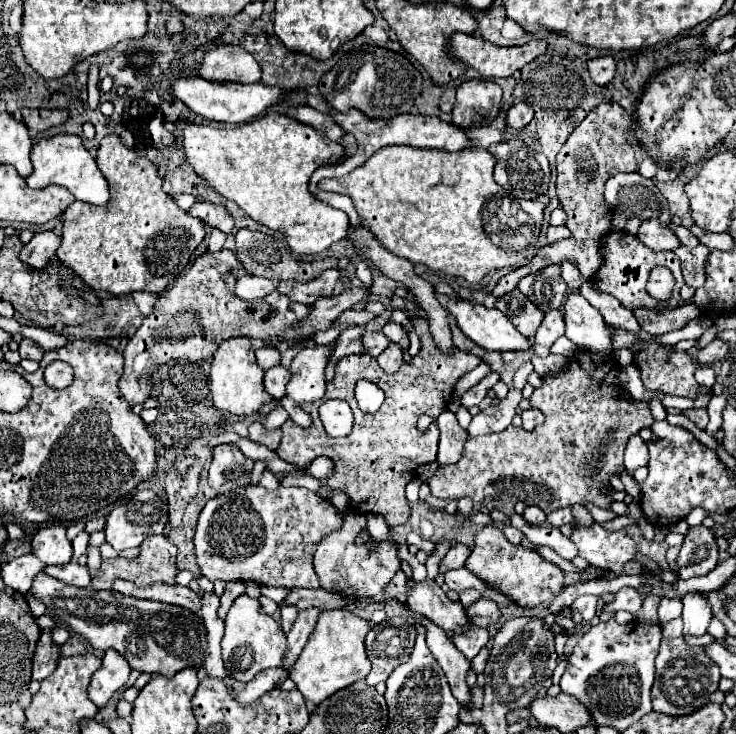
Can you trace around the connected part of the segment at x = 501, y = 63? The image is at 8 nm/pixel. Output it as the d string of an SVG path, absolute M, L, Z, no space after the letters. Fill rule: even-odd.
M454 33L448 41L450 53L460 59L466 61L468 67L476 69L482 77L510 77L514 71L522 69L526 63L530 63L532 59L536 59L538 55L542 55L548 47L548 43L544 39L532 39L524 45L516 45L516 47L502 47L502 45L494 45L482 37L476 35L464 35L464 33Z

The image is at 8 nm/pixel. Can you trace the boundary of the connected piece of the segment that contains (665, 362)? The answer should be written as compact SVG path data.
M644 345L634 353L634 363L642 371L642 381L648 389L668 395L696 399L700 385L694 379L696 365L688 353L672 353L670 345Z

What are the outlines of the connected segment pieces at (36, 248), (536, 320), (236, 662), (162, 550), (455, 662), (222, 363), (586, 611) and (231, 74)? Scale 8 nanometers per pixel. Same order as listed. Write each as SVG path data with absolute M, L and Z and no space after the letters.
M40 231L34 235L30 243L24 245L24 249L20 251L20 259L34 269L36 267L42 269L56 255L58 247L60 247L60 235L56 235L54 231Z
M518 289L500 297L496 301L496 309L500 309L514 323L514 327L528 339L534 337L544 319L544 313L536 305L532 305L532 301L528 301L528 297L524 297Z
M246 593L240 595L228 615L226 615L226 633L222 637L222 659L226 673L236 681L252 681L260 671L270 667L282 667L288 643L282 627L266 613L262 613L258 599L248 597Z
M154 535L144 539L144 545L140 545L140 555L134 559L126 559L126 557L116 557L116 559L108 559L102 563L98 577L92 581L94 589L110 589L114 579L126 579L132 581L134 585L148 585L154 581L164 581L164 583L174 583L178 575L176 569L176 547L168 541L166 535Z
M404 603L404 611L416 621L416 625L422 625L426 629L426 643L432 655L436 657L436 661L440 663L440 667L444 669L454 697L462 701L462 705L468 705L470 687L466 685L466 673L470 669L470 661L458 651L458 647L452 641L448 641L448 637L444 637L444 629L436 627L432 621L426 621L420 613L408 609L406 603Z
M234 337L220 343L212 359L210 383L212 383L214 407L224 413L254 415L260 411L262 405L272 403L272 395L264 389L264 369L256 363L254 347L248 337Z
M582 595L570 605L570 609L578 611L584 617L584 621L590 621L596 615L596 601L598 601L596 595Z
M214 45L204 53L196 73L208 81L260 81L260 65L246 49L238 45Z

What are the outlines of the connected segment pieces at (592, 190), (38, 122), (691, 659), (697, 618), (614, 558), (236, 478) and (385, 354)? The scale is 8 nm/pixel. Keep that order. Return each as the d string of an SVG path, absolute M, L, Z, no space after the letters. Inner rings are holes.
M600 103L586 119L572 131L564 149L556 157L556 189L560 205L566 209L566 226L578 240L600 238L611 227L612 211L604 201L604 181L616 173L630 173L638 169L634 149L628 143L634 119L618 103ZM628 145L628 147L626 147Z
M22 109L24 123L32 131L46 131L54 125L62 125L68 119L66 109Z
M674 619L662 625L662 647L656 657L656 679L652 687L654 711L664 715L688 715L708 703L710 693L718 689L720 669L706 655L704 647L690 647L682 639L682 621Z
M692 591L682 597L684 603L684 635L704 635L712 621L712 605L702 591Z
M598 523L592 527L574 527L570 539L576 543L578 555L592 567L606 569L616 575L624 573L624 565L632 558L631 546L636 546L624 531L610 533L604 531Z
M216 445L212 451L212 463L208 471L208 483L218 493L232 491L250 483L254 461L244 457L236 445Z
M390 343L380 355L378 355L378 363L380 363L380 367L384 369L384 371L388 371L388 373L394 373L400 365L402 365L402 349L400 349L400 345L398 343Z

